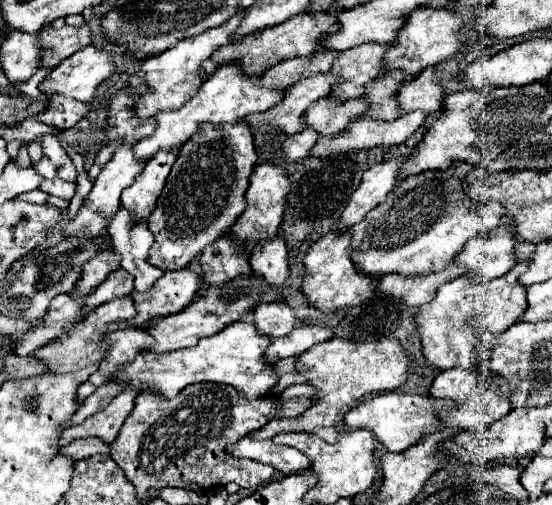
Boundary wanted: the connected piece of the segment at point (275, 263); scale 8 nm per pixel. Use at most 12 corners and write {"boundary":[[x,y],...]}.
{"boundary":[[284,237],[256,243],[250,267],[268,285],[290,275]]}

